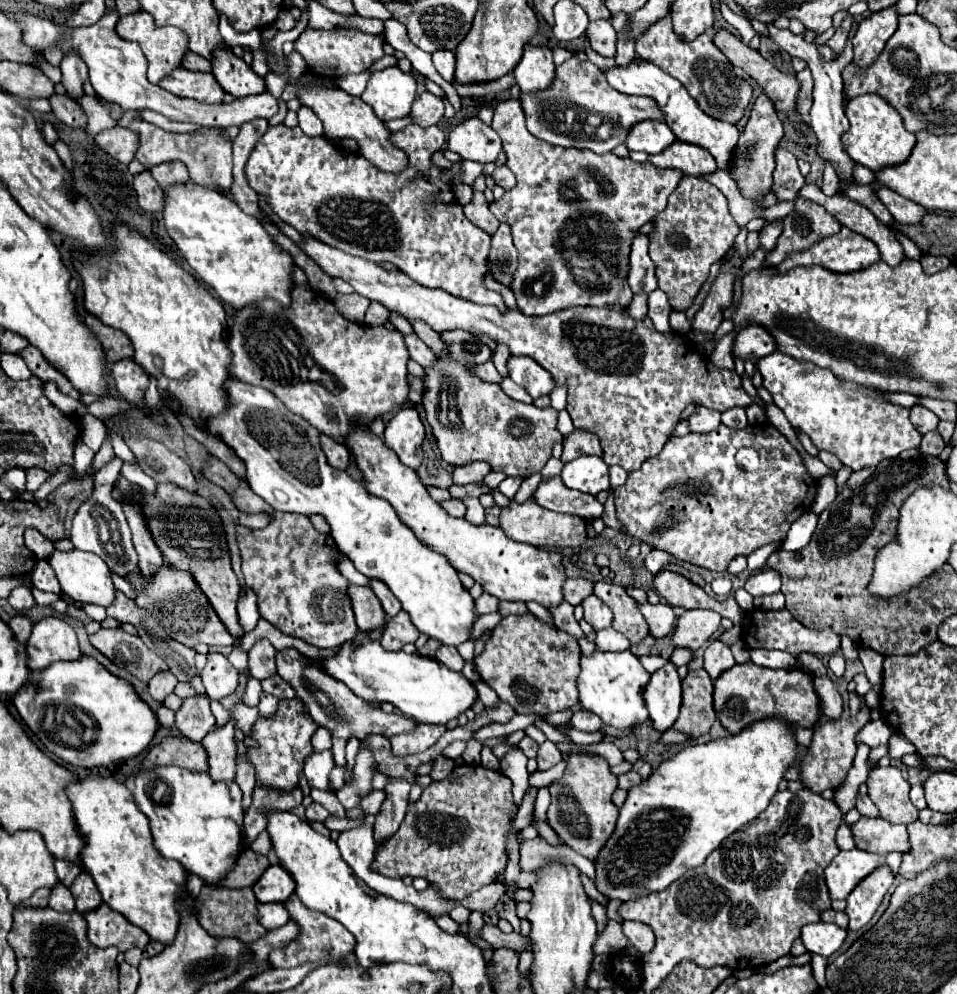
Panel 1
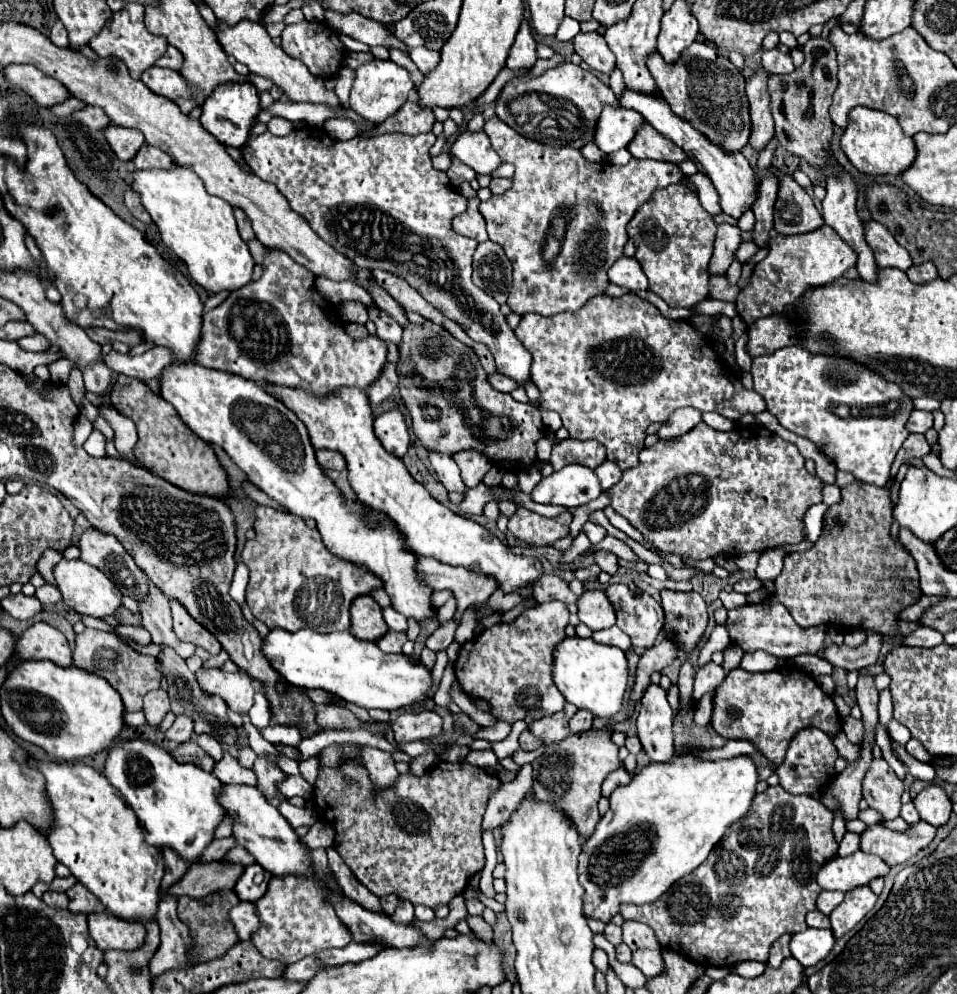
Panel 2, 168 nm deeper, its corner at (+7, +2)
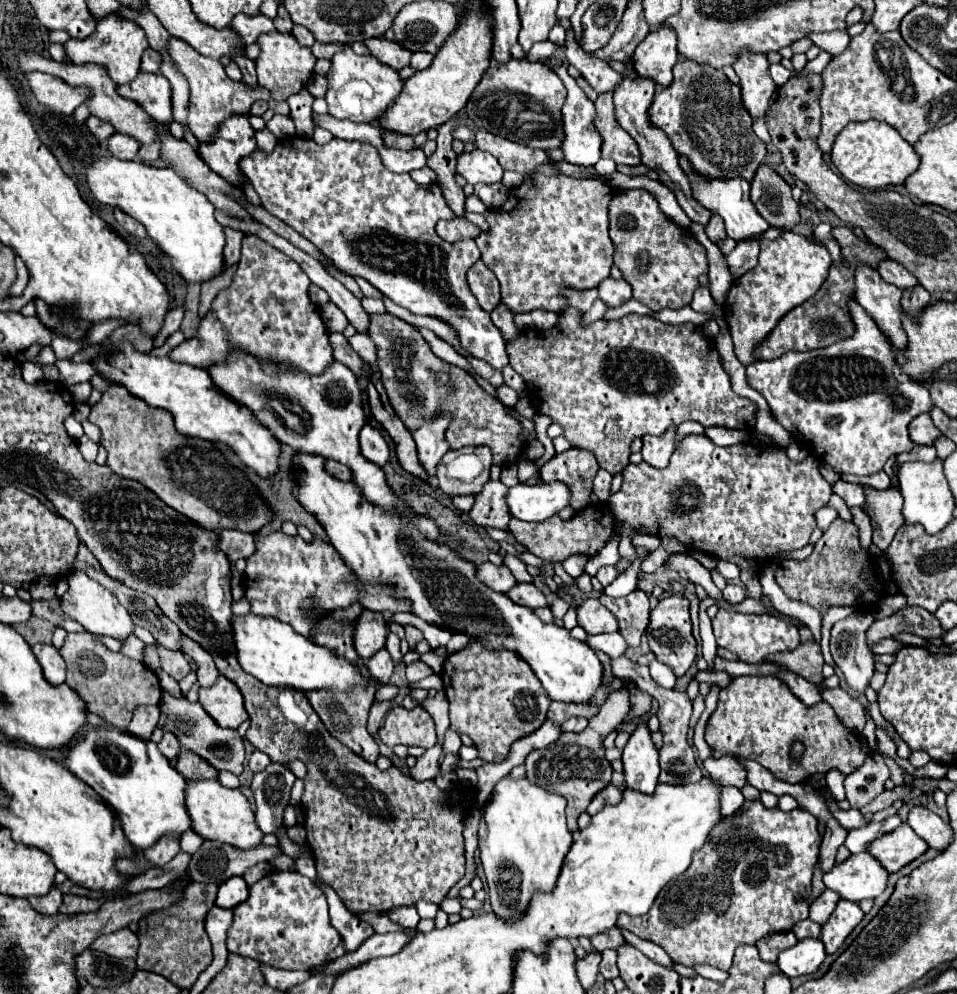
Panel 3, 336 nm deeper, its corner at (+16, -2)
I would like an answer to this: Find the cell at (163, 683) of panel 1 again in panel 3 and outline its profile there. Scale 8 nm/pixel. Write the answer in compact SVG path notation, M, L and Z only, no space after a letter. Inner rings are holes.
M142 705L134 711L134 717L128 725L128 733L132 733L134 737L140 737L140 739L150 739L156 723L158 723L158 717L160 717L160 709L156 705Z

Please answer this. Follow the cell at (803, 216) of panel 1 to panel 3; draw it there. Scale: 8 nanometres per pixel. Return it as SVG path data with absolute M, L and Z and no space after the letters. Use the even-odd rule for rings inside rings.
M768 165L758 167L750 183L750 199L772 227L790 229L800 219L798 203L792 199L790 185Z

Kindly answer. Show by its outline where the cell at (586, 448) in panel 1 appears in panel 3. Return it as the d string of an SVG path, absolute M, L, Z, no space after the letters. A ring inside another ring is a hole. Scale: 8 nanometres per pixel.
M570 449L560 455L554 455L542 469L540 479L544 483L560 481L568 485L572 493L570 507L574 511L580 511L590 503L592 493L592 479L598 471L598 461L590 451L584 449Z

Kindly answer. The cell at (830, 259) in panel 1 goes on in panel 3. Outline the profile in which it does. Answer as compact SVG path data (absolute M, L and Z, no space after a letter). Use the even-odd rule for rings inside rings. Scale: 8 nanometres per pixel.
M786 231L774 241L760 239L758 265L732 283L724 305L724 319L734 339L736 357L742 365L756 361L754 349L770 335L770 331L790 309L816 295L828 275L830 265L832 259L828 249L824 245L814 245L802 235Z

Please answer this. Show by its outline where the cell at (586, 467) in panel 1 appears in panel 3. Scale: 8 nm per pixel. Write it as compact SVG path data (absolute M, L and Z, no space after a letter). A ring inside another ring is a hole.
M518 483L508 491L506 505L510 511L510 517L516 517L520 521L544 521L552 515L558 515L564 507L568 507L570 491L564 483L538 483L538 485L526 485Z

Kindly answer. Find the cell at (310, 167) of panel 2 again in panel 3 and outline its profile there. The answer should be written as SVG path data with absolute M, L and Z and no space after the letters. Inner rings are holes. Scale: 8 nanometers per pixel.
M296 137L296 141L290 143L280 141L270 155L256 149L250 157L240 161L240 167L260 195L262 207L314 243L314 247L340 271L352 277L364 277L382 295L390 297L410 313L438 317L452 325L460 335L462 347L474 357L490 363L494 369L508 365L506 343L500 331L492 325L490 315L480 309L476 297L468 289L466 273L480 259L476 243L472 239L444 243L434 231L438 219L456 217L446 205L438 185L418 185L408 173L392 173L384 169L380 155L372 145L336 137L326 145L316 145L312 139L304 137Z

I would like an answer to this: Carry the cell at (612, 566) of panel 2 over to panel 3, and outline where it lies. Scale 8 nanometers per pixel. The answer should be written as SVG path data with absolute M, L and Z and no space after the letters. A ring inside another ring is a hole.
M602 567L602 569L598 569L598 573L596 573L596 579L602 583L602 587L606 587L606 585L610 585L614 579L616 579L616 575L618 575L618 571L614 569L614 567Z

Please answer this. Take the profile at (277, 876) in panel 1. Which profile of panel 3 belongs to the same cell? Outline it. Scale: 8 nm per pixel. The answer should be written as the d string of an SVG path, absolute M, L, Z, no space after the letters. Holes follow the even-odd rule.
M232 877L220 885L216 905L222 909L232 909L234 905L240 905L246 899L248 899L248 885L244 883L242 877Z

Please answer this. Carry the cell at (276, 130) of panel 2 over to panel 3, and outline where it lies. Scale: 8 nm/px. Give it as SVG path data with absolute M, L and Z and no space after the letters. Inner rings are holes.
M268 129L258 131L256 133L256 141L258 141L258 149L264 151L264 153L272 153L274 147L276 147L276 143L278 143L278 139Z

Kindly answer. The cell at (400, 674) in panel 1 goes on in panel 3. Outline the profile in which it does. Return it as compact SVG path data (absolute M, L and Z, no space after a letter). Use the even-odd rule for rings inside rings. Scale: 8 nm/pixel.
M254 613L242 617L232 615L232 633L240 667L266 685L294 687L298 691L320 687L338 687L348 691L354 685L368 685L368 681L362 679L360 671L354 665L346 663L342 657L336 657L326 647L314 645L304 635L296 633L288 623L276 621L272 617L256 617Z

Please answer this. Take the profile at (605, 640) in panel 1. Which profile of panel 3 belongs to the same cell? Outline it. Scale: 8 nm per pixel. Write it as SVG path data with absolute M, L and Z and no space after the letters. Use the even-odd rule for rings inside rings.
M604 633L604 635L590 635L588 645L594 649L604 651L608 657L620 657L628 649L628 643L620 633Z

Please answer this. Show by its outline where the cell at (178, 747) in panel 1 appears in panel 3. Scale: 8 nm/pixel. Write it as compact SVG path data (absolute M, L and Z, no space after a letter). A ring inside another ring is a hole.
M182 751L178 755L176 769L190 781L192 779L218 779L218 771L212 769L212 765L208 765L208 761L204 761L196 753L188 753L188 751Z

